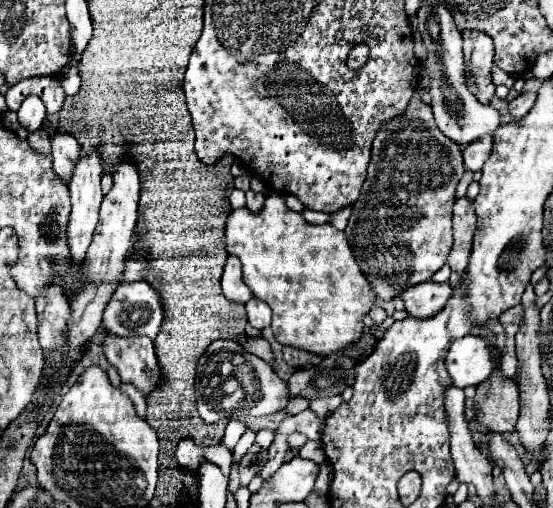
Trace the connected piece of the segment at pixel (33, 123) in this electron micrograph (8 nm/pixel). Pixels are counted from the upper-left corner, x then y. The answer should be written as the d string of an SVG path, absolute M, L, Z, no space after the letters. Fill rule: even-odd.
M27 96L17 112L19 122L23 128L27 128L27 132L33 132L37 128L43 126L45 120L45 104L39 96Z

